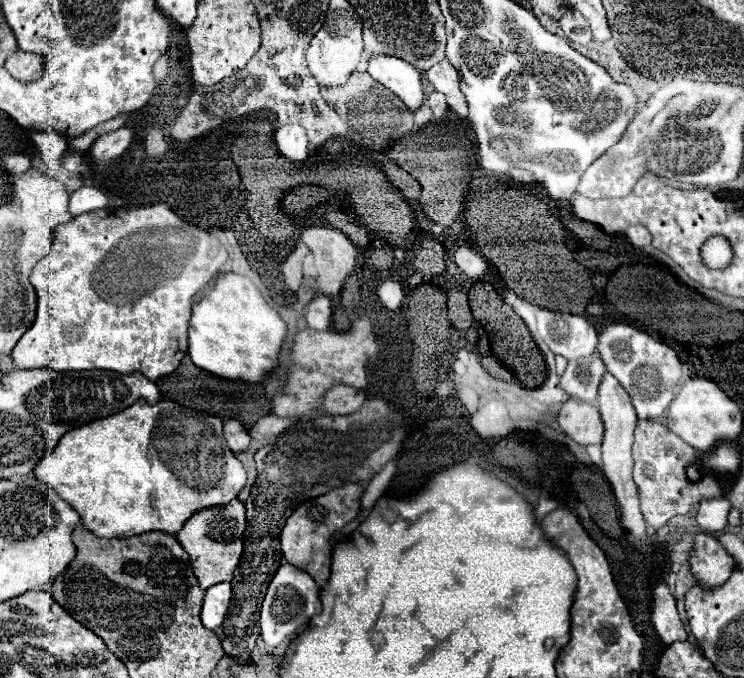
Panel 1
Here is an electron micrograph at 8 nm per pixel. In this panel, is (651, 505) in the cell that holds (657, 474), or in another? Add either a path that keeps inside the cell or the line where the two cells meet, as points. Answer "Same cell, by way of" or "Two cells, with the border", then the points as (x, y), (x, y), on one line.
Same cell, by way of (656, 500)

